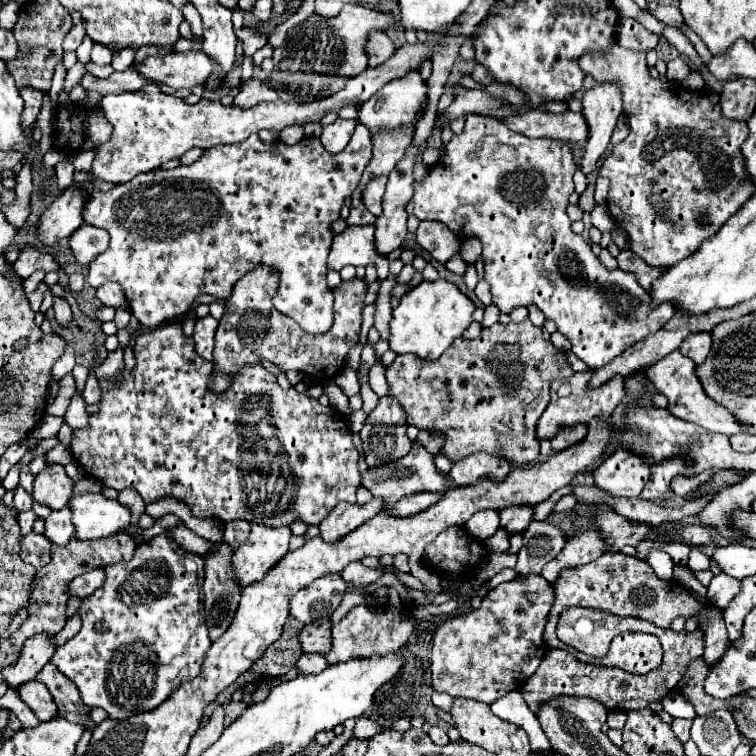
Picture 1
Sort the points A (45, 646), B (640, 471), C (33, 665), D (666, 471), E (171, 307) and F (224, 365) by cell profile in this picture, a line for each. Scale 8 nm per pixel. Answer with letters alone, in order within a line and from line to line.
A C
B
D
E
F

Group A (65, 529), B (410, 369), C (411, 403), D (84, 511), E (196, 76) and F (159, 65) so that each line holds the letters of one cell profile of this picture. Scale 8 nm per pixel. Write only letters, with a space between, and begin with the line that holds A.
A
B C
D
E F

